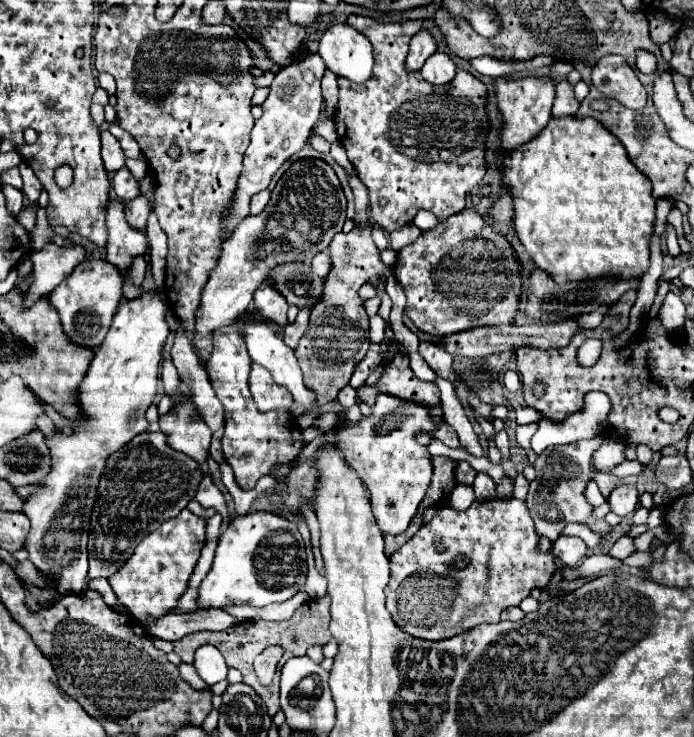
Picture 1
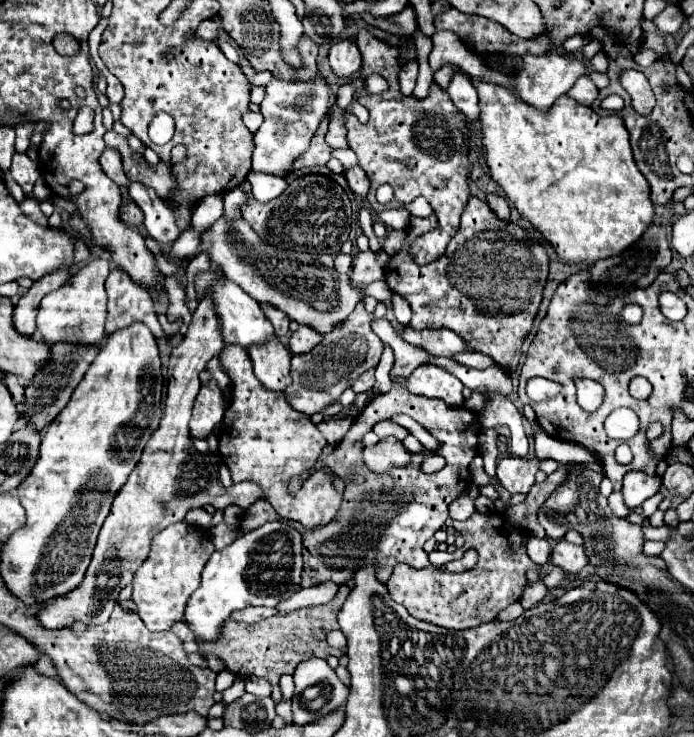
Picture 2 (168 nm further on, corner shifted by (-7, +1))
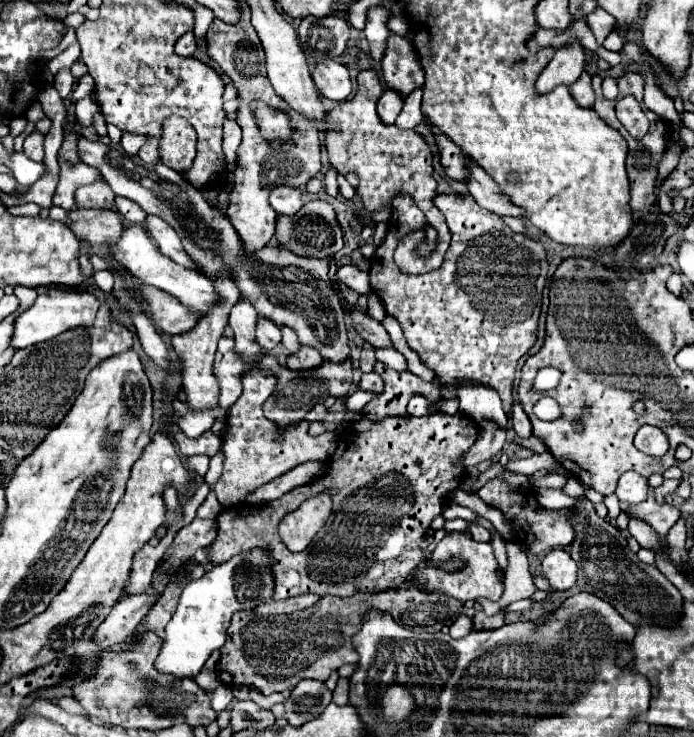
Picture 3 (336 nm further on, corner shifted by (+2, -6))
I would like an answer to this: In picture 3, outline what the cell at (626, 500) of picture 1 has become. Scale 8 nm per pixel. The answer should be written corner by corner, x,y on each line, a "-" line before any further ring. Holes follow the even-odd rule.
626,472
620,480
618,480
618,488
616,488
616,496
620,502
628,502
628,504
640,504
646,500
648,494
648,480
644,476
638,476
636,472

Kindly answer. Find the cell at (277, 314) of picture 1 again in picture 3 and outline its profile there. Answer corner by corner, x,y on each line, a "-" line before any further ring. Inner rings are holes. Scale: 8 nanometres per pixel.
260,318
258,324
256,324
256,340
258,340
260,348
268,352
268,350
272,350
274,346
280,344
280,340
282,340
280,328
276,324
272,324
270,320

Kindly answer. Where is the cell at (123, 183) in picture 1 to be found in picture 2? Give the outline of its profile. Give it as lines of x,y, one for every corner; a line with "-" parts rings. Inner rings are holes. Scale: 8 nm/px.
129,181
127,193
141,207
141,211
145,215
143,225
145,225
149,237
159,241
163,247
167,247
171,241
175,241
179,237
181,231
175,223
173,211
165,205
165,201
151,187

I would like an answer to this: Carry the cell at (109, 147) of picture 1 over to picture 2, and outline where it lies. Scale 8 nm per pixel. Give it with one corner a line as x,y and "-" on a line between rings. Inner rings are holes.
105,149
101,159
99,159
103,171
119,185
119,187
127,187
127,175
123,173
123,161
119,157
119,151
117,149

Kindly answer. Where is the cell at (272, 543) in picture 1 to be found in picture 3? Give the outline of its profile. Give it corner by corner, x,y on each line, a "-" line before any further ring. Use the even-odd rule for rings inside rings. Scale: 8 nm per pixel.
254,548
252,552
242,552
242,554
234,556
232,560
228,560
226,564
212,568
202,578
192,580
190,584
184,586
178,608
166,626
166,636
164,636
160,654
154,662
154,668
158,668
158,672
172,674
174,678
198,676
198,672
204,668
204,662
208,660
208,656
216,648
222,648
222,644
226,640
226,628
230,624
230,616
238,610
252,610
262,602
270,602
272,594
274,594
274,578
270,572
270,552
266,548

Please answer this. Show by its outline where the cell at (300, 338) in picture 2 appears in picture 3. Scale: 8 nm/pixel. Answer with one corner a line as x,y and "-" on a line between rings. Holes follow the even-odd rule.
302,346
296,354
288,356
290,370
312,370
322,364
324,364
324,358
320,356
320,352
316,348
310,348
310,346

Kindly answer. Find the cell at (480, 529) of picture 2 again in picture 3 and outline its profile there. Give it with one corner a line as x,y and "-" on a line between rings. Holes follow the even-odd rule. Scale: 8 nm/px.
452,532
452,534
446,534
442,538
442,542
436,546
436,550
432,552
432,558
430,558
430,566
424,566
418,570
418,576
412,580
428,590
440,590
448,596
454,596
458,600
476,600
476,598
488,598
488,600
500,600
502,592
504,592
504,584
498,580
498,574
496,574
496,560
494,560
494,550
490,544
484,544
484,542
474,542
468,534
464,532
-
448,558
460,558
466,562
466,566
458,572
444,572
442,568
434,566
434,564
440,564

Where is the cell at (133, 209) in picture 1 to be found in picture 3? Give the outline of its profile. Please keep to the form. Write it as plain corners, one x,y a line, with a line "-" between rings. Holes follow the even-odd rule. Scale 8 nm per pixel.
72,210
68,212
66,224
70,230
93,248
93,254
108,259
107,246
116,242
122,234
122,218
112,210

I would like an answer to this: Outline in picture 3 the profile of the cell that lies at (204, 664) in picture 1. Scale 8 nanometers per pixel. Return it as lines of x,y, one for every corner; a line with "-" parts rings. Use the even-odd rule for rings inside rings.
222,684
222,686
218,686
218,688
210,694
210,698
212,698
212,708
214,708
216,712
222,712
222,710
226,710
226,708
230,706
230,702
232,702
232,692
230,692
230,688
226,688
226,686

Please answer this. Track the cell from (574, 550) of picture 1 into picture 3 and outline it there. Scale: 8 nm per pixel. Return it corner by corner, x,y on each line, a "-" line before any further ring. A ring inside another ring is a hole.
564,548
550,550
542,558
542,574
548,578
554,590
570,590
578,578
578,566
570,558
570,552

